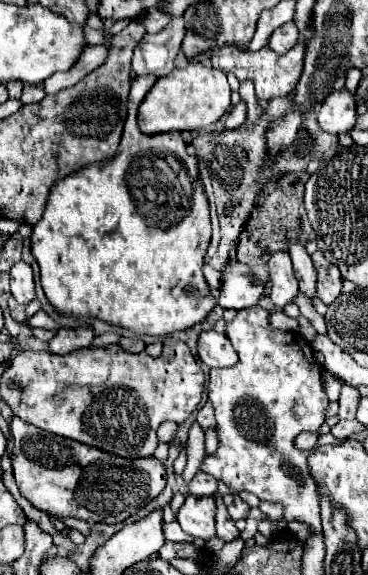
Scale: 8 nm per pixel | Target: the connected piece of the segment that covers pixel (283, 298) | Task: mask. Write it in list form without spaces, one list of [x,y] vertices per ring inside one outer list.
[[[288,252],[272,254],[268,266],[270,266],[270,282],[268,282],[270,300],[278,308],[282,308],[282,306],[290,304],[298,292],[298,280],[294,278],[290,254]]]

